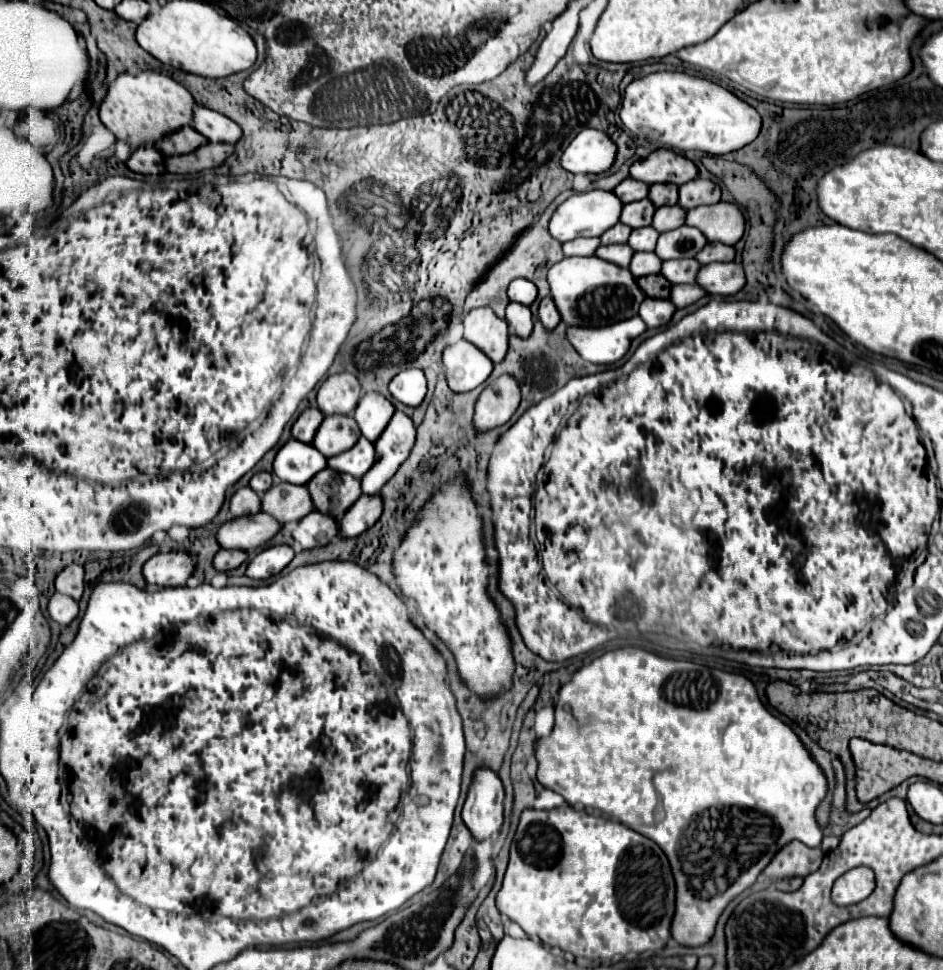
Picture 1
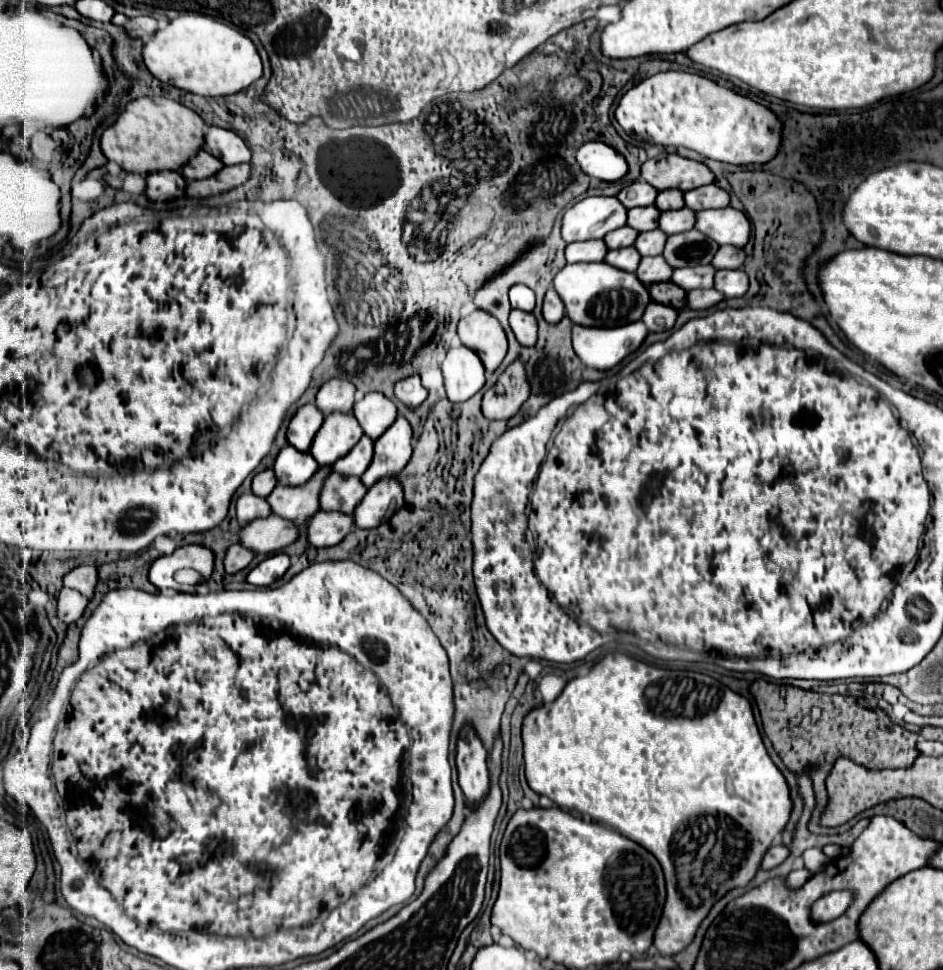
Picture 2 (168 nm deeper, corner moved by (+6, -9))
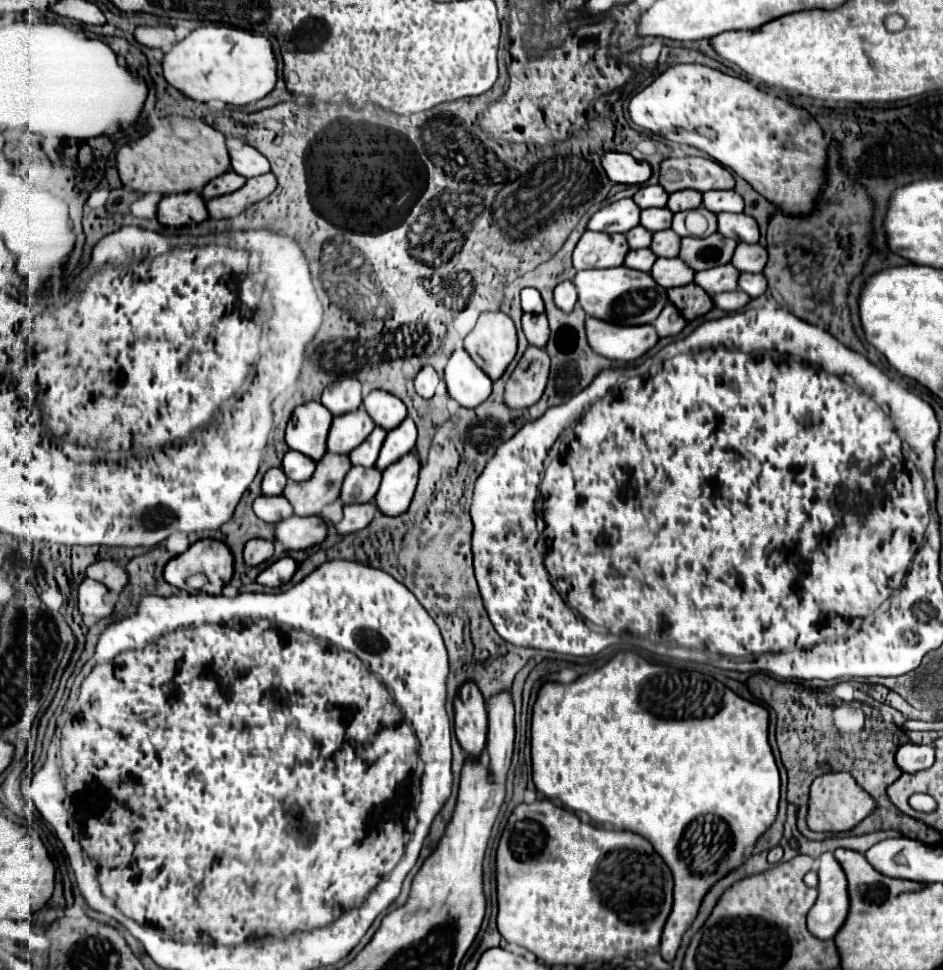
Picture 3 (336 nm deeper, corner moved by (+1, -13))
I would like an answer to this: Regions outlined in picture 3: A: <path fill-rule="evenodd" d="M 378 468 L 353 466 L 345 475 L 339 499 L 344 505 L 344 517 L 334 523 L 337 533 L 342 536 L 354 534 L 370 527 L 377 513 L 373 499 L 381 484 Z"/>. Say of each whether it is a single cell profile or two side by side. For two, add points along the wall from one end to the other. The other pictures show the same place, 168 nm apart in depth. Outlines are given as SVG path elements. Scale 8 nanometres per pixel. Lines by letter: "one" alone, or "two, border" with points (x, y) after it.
A: two, border (372, 501), (346, 504), (344, 506)

